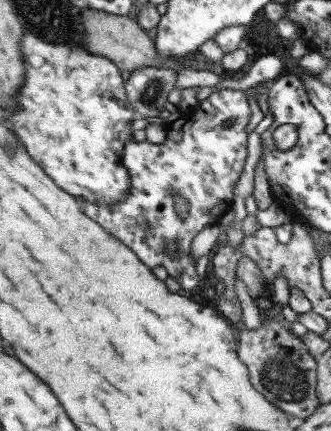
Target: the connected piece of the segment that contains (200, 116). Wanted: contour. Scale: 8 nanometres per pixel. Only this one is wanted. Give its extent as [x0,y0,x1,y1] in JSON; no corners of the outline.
[84,89,252,291]

